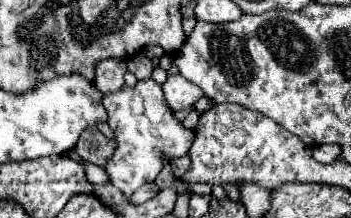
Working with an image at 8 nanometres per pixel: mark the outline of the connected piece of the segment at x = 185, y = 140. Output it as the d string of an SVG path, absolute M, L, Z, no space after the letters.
M149 78L137 82L133 88L123 86L117 92L103 94L103 108L107 112L107 124L115 134L115 152L103 166L109 182L117 186L123 194L133 194L143 184L149 184L163 170L163 160L173 160L185 156L193 144L195 132L185 128L181 120L175 118L173 110L163 98L161 86Z

